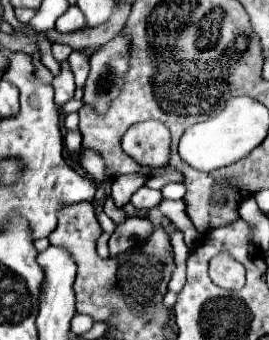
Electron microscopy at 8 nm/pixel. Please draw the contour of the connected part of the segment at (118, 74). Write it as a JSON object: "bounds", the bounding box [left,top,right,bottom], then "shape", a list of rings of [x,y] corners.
{"bounds":[83,35,131,115],"shape":[[[117,35],[115,39],[111,39],[91,55],[91,61],[89,61],[91,71],[83,89],[83,103],[89,105],[97,115],[105,115],[111,103],[119,97],[123,89],[123,79],[129,69],[129,55],[131,55],[131,49],[129,49],[129,39],[125,35]]]}

